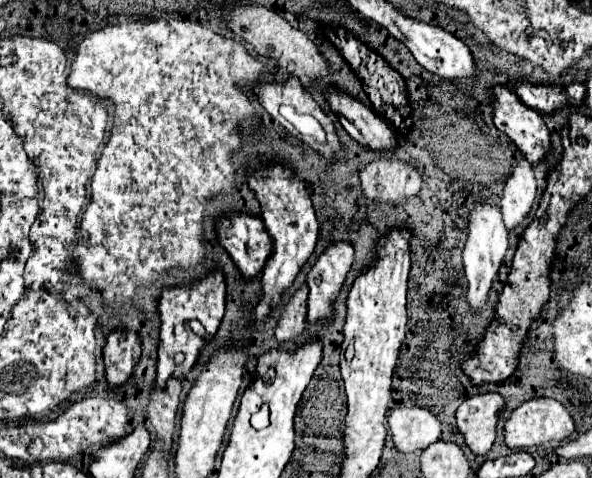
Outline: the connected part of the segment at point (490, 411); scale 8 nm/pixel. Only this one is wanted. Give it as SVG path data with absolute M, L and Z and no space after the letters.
M476 393L456 411L456 425L476 455L486 455L496 439L498 415L504 407L500 393Z

